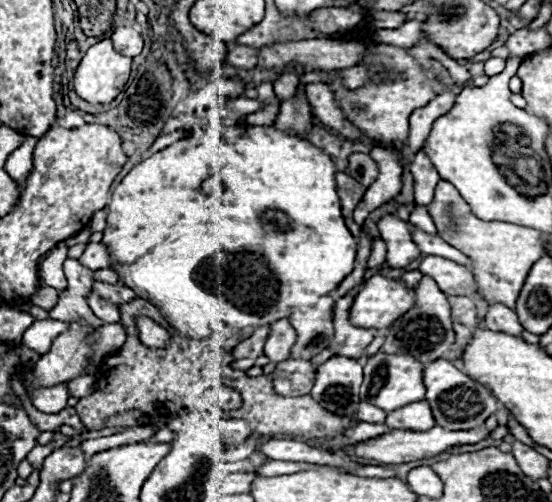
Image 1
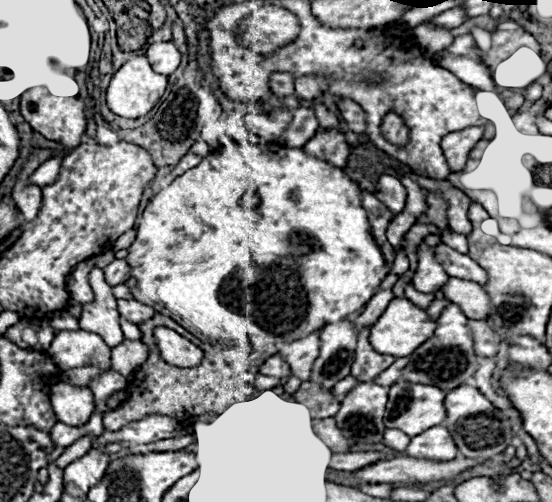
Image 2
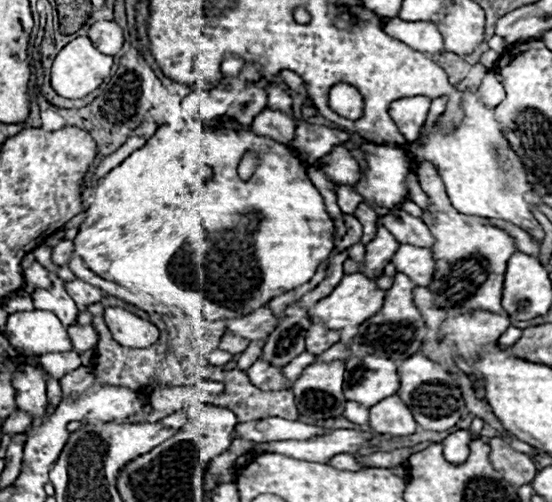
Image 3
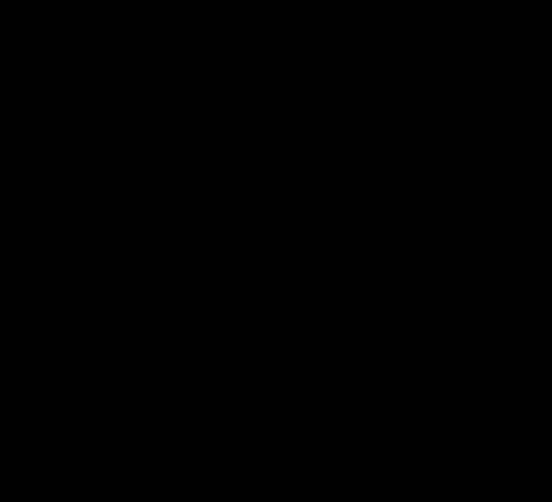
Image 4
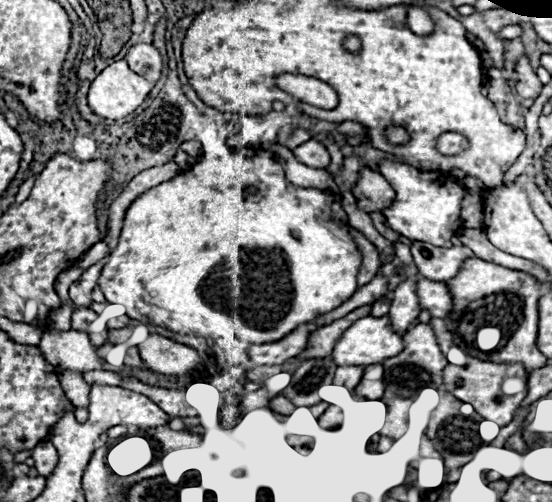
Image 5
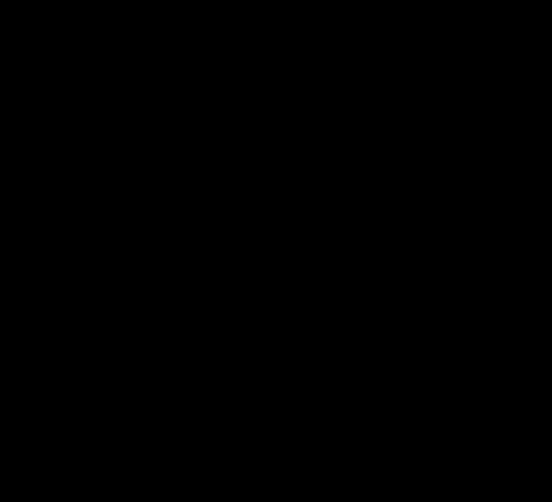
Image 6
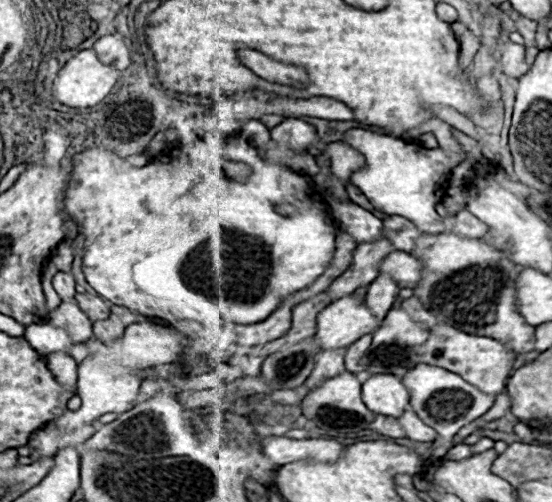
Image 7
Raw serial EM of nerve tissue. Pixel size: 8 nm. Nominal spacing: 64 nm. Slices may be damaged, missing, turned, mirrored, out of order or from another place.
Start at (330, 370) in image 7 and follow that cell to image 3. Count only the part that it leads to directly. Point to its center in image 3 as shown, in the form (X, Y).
(319, 339)

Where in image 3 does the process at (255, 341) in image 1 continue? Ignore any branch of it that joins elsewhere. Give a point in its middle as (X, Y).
(233, 345)

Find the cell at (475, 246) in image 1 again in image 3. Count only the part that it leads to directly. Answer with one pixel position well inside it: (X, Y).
(471, 259)

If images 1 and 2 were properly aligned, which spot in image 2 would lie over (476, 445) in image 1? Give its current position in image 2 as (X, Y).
(498, 472)

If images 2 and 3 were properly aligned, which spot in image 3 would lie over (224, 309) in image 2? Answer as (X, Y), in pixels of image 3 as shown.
(178, 286)

